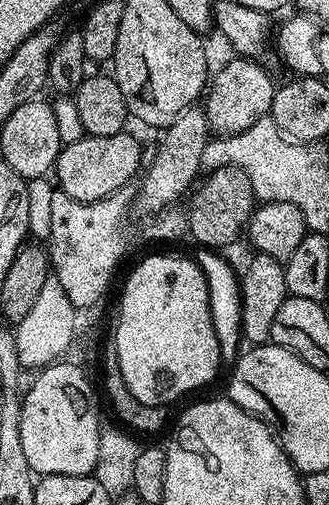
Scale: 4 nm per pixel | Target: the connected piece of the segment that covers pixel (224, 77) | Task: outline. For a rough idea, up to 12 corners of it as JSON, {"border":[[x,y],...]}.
{"border":[[232,56],[202,102],[209,131],[241,134],[269,117],[277,83]]}

